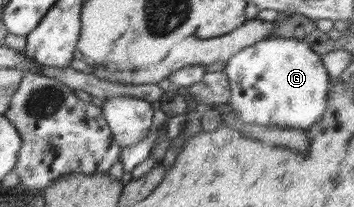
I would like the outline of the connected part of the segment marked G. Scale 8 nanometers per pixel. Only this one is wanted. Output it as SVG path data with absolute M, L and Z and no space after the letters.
M272 37L258 41L233 55L223 71L230 82L229 102L237 118L247 126L317 131L326 109L332 77L309 39Z

